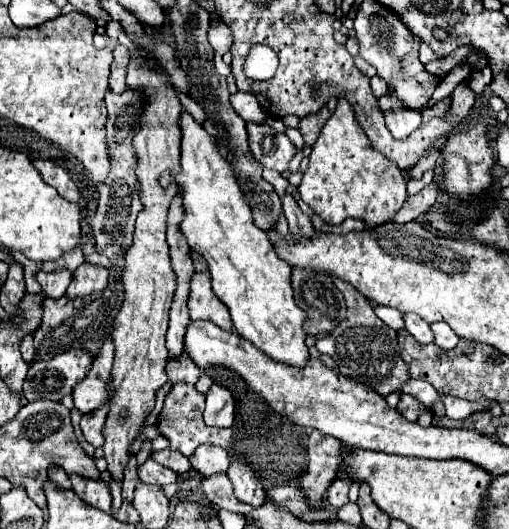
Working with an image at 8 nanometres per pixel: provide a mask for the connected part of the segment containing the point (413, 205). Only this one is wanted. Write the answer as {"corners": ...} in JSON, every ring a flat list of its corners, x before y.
{"corners":[[435,183,427,185,419,195,415,197,409,197,407,203,399,209,399,213,395,213,395,223,409,223,409,221,415,221,421,213,425,213,437,199,439,195,439,187]]}

